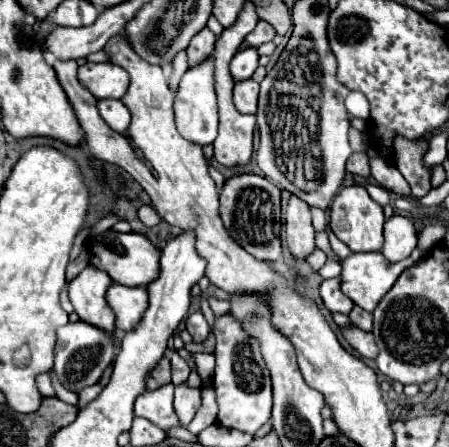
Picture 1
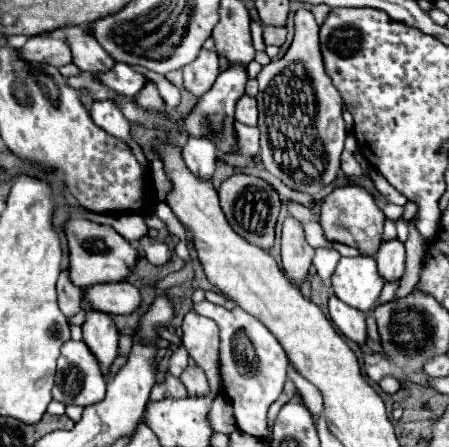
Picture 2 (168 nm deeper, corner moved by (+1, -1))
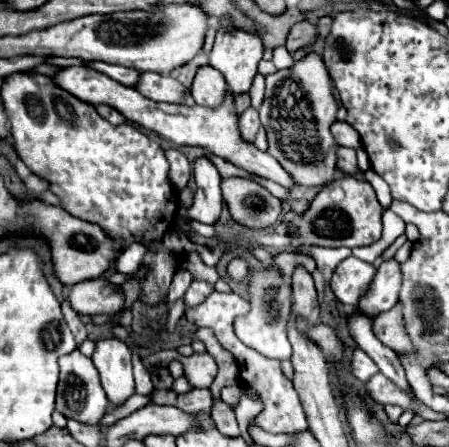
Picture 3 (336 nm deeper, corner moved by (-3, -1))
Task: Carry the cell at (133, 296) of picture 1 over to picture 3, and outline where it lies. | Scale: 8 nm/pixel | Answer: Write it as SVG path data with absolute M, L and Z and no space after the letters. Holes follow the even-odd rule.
M88 279L72 285L66 291L66 301L78 315L114 315L124 307L124 295L120 287L108 283L106 279Z

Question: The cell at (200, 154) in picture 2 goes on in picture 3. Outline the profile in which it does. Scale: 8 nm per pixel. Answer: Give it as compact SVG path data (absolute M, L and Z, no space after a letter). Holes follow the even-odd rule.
M206 157L194 161L194 177L196 177L194 203L190 209L179 206L176 219L190 217L194 221L214 225L222 213L222 193L220 193L222 177Z

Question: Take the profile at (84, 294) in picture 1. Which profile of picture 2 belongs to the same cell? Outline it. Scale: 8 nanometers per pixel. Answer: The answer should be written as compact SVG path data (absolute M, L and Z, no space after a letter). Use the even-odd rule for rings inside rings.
M86 309L86 319L82 323L84 343L90 347L90 351L98 357L100 369L106 375L112 361L118 355L118 329L112 321L112 317L104 311Z

